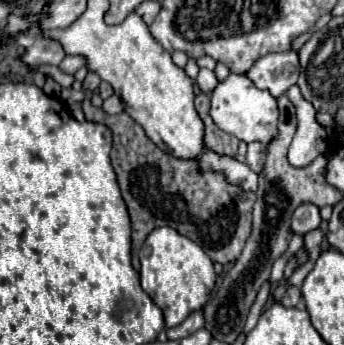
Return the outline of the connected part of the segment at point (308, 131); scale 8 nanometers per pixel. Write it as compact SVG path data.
M294 84L286 94L296 106L296 118L298 118L298 130L288 150L288 162L296 168L304 168L318 154L328 150L328 136L324 128L316 122L314 106L302 98L300 88Z

